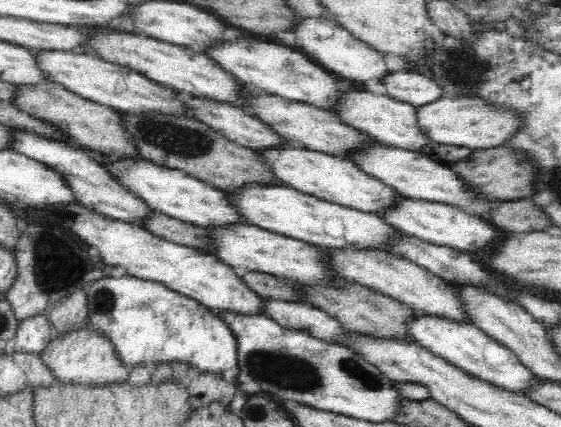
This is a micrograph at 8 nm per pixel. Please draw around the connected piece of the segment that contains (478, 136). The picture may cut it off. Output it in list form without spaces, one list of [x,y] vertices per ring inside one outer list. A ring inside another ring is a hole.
[[[476,96],[440,97],[430,104],[418,106],[417,122],[432,142],[448,146],[465,146],[470,150],[496,148],[512,138],[518,128],[518,117],[512,109],[492,107]]]

